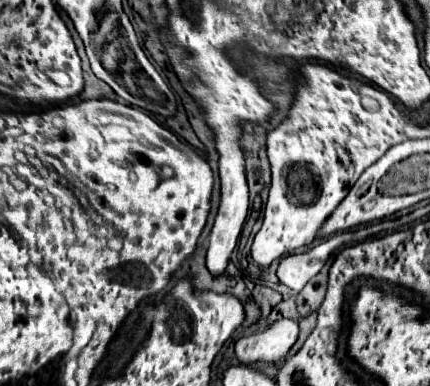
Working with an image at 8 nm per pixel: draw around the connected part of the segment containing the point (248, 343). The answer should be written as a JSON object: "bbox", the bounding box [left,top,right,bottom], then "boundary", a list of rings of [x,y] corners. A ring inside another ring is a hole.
{"bbox":[235,320,299,366],"boundary":[[[279,320],[261,334],[245,336],[235,342],[235,354],[245,366],[273,366],[277,360],[283,360],[285,354],[297,342],[299,328],[293,320]]]}

